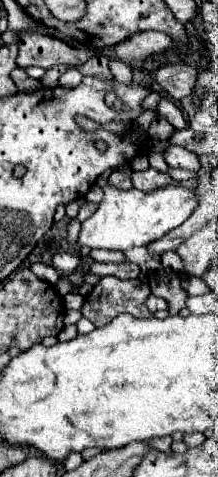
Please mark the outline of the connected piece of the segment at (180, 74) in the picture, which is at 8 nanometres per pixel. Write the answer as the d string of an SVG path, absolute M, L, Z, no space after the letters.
M163 64L157 70L157 82L169 96L181 100L193 90L197 74L199 72L187 64Z

